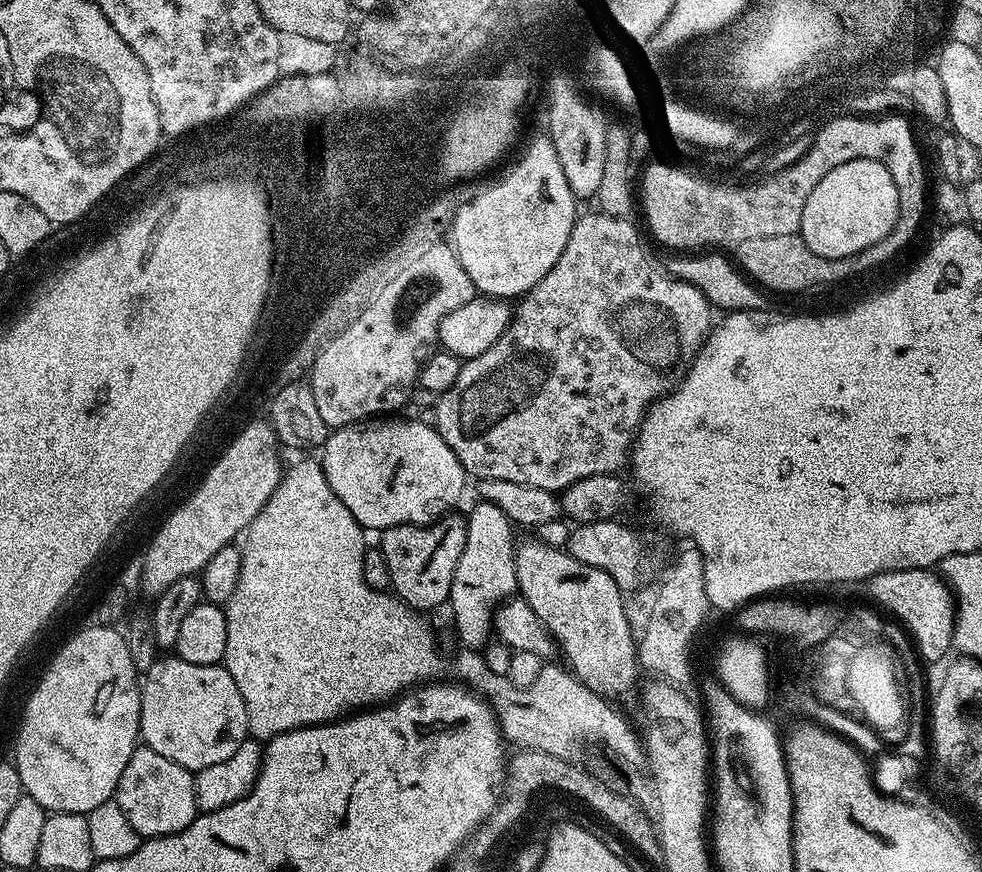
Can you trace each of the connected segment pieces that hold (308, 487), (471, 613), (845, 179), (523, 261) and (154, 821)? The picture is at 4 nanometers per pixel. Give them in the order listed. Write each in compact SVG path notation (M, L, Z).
M300 460L292 469L287 469L280 485L270 494L266 506L252 519L252 524L246 529L242 543L242 570L238 574L238 586L234 586L234 594L228 599L224 608L226 618L226 654L222 665L229 672L234 683L241 690L242 701L245 703L249 718L249 733L260 742L267 742L273 736L298 730L299 728L315 728L321 724L329 724L332 720L341 719L345 714L367 709L369 706L379 706L401 695L413 686L432 682L444 668L444 660L436 649L436 636L432 628L423 620L419 611L413 610L403 600L388 592L375 592L366 586L366 578L362 578L362 558L366 551L364 544L365 529L342 506L338 494L330 490L330 482L326 482L323 463L316 460Z
M489 500L476 502L466 519L468 545L466 550L462 550L460 565L454 570L454 582L448 600L452 604L452 620L456 623L456 632L464 643L463 647L480 650L487 642L488 635L493 635L497 608L517 591L516 549L512 540L514 525Z
M851 160L834 166L806 198L798 233L822 258L846 258L882 242L900 216L900 191L880 160Z
M543 147L522 153L501 176L469 195L451 218L451 247L480 296L506 301L512 296L523 297L550 274L566 250L570 230L578 219L578 202L568 189L556 156L549 147Z
M137 746L134 754L130 754L130 762L126 762L126 770L122 770L122 778L118 778L114 799L118 802L118 806L122 806L122 814L126 814L130 826L134 826L140 837L169 836L186 830L186 826L190 826L190 822L198 815L195 780L195 775L178 762L164 758L157 751L145 746Z

